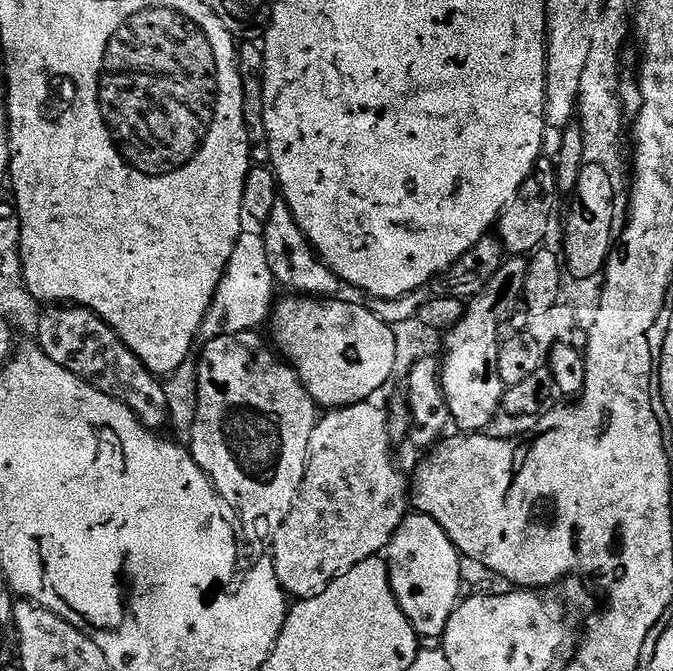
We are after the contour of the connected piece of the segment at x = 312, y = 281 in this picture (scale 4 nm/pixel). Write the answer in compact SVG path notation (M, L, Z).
M283 198L277 200L268 220L263 225L262 235L266 242L272 272L283 287L285 284L293 293L307 294L317 298L336 298L341 295L340 277L320 259L316 249L308 240L308 235L296 221L287 200Z

